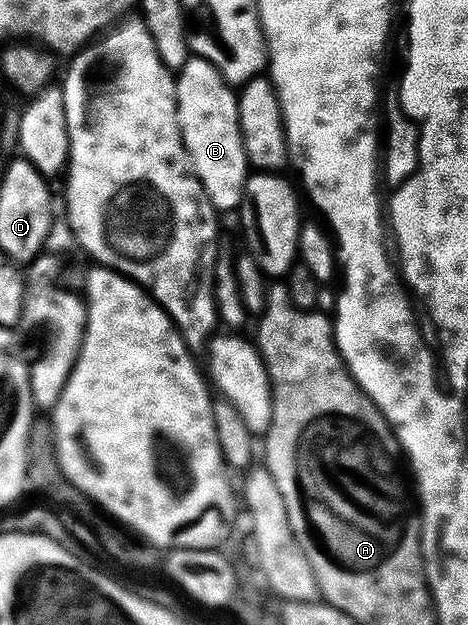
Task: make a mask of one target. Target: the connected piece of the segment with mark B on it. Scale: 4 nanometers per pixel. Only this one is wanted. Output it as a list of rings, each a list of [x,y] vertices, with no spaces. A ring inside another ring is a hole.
[[[191,55],[177,73],[175,110],[177,111],[179,134],[187,152],[187,159],[191,163],[191,170],[194,171],[195,178],[201,183],[206,200],[216,211],[238,210],[243,200],[243,189],[247,185],[249,166],[239,130],[239,102],[236,90],[224,81],[217,67],[213,67],[213,63],[209,63],[204,57]]]

